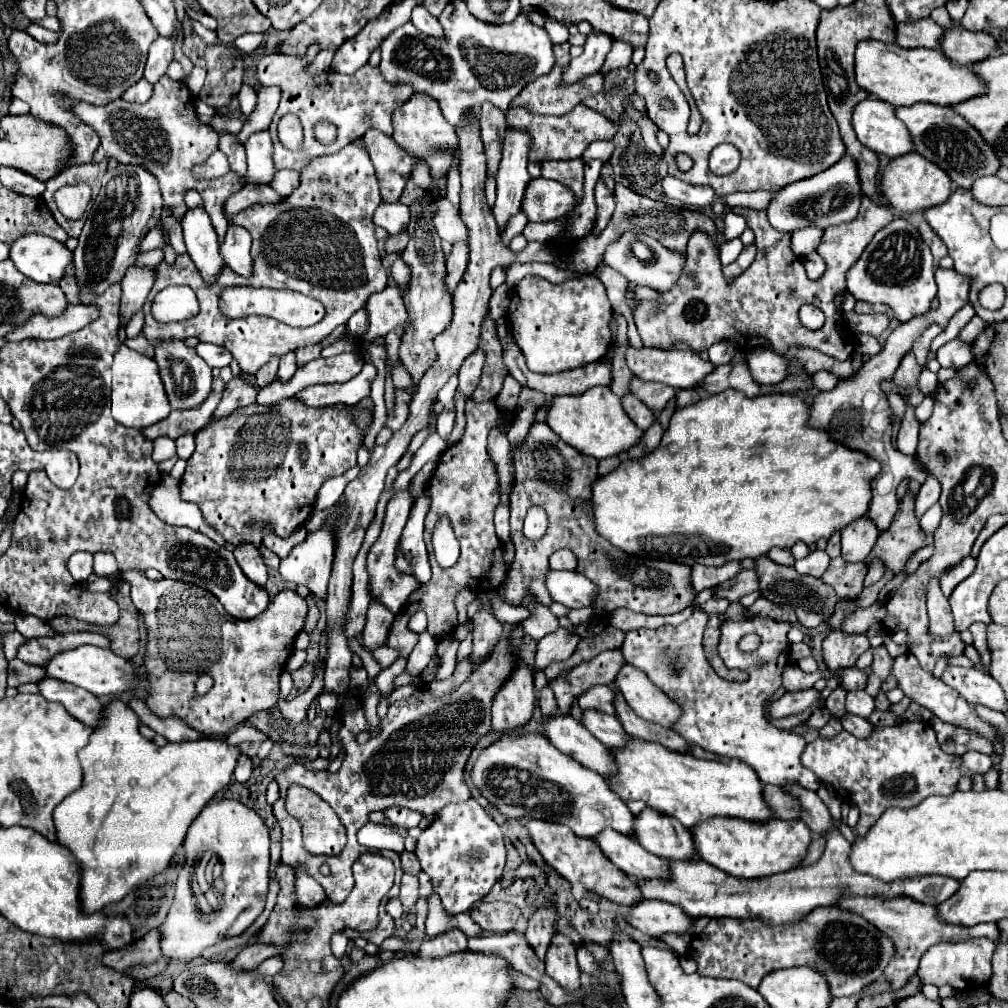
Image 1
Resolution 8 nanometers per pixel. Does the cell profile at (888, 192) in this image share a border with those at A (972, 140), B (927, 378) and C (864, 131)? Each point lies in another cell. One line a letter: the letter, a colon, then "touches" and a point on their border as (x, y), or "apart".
A: touches (936, 165)
B: apart
C: touches (903, 155)

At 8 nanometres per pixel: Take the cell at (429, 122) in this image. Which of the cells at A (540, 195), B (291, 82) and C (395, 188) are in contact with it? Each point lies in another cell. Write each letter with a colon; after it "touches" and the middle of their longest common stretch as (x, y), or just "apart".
A: apart
B: touches (395, 109)
C: touches (407, 149)

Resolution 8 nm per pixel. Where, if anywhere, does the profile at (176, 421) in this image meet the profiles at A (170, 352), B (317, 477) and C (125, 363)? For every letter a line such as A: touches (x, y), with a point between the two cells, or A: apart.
A: touches (198, 405)
B: touches (204, 427)
C: touches (158, 421)

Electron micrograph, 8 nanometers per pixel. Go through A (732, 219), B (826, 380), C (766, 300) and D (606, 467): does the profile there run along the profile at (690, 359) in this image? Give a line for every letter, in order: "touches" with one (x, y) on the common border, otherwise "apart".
A: apart
B: apart
C: touches (659, 347)
D: apart

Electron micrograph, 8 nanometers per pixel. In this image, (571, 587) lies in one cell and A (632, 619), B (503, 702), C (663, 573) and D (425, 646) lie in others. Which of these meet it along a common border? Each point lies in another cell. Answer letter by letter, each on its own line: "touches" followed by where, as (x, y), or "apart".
A: apart
B: apart
C: touches (591, 581)
D: apart

